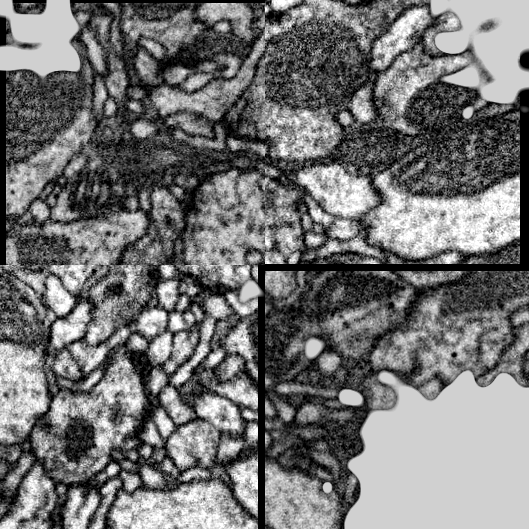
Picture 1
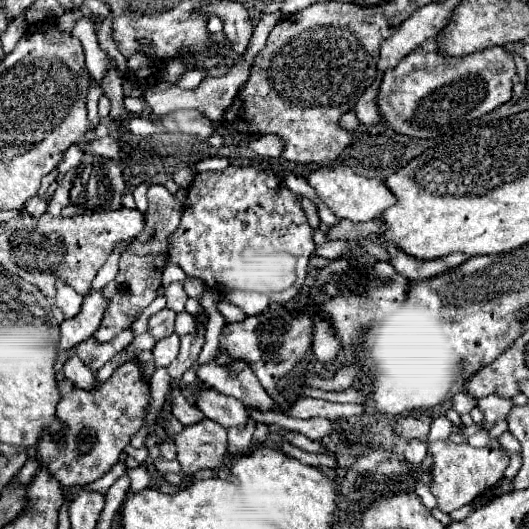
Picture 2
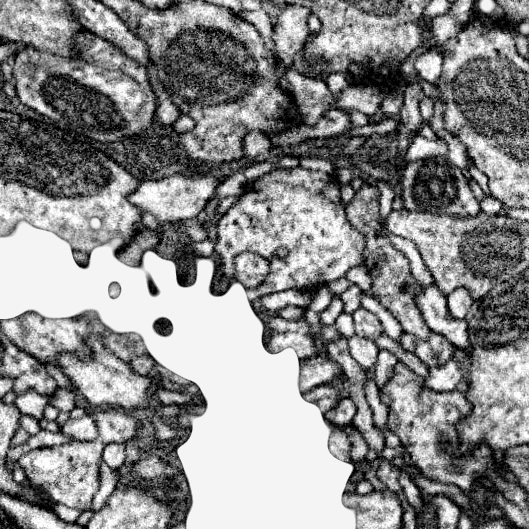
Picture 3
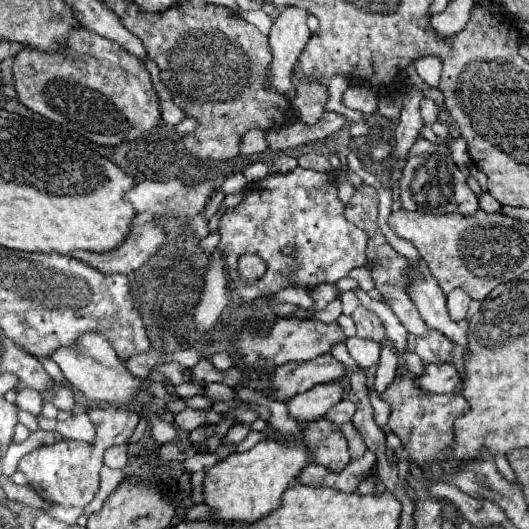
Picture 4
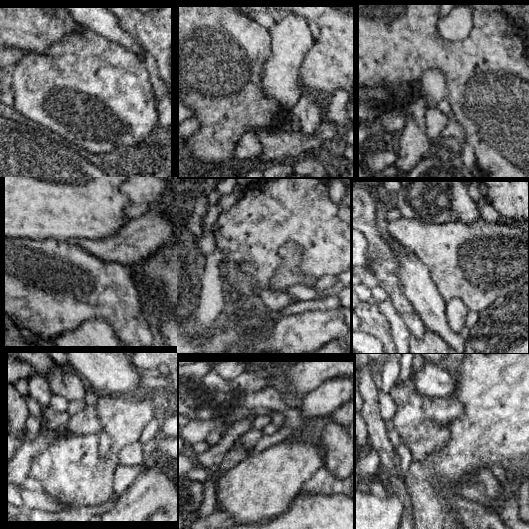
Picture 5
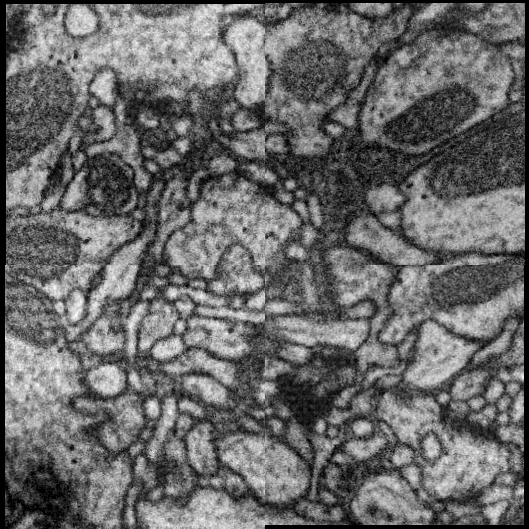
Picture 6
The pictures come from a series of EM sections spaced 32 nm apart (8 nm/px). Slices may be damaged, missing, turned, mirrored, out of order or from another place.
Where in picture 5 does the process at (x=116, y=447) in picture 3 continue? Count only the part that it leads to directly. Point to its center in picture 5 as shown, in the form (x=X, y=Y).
(x=132, y=454)

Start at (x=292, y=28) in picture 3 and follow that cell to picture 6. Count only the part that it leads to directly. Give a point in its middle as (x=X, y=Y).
(x=259, y=73)

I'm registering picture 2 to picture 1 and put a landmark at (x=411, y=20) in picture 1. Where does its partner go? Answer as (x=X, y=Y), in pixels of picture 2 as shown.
(x=420, y=21)

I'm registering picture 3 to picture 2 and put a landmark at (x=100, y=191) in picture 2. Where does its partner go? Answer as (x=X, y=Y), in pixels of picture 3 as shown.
(x=428, y=191)

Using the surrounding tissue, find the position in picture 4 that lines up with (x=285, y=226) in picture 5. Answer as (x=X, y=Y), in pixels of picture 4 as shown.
(x=292, y=225)

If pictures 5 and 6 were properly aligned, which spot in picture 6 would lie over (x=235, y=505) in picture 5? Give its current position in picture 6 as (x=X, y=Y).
(x=298, y=493)

